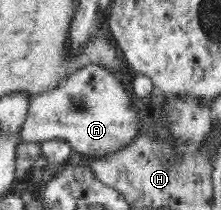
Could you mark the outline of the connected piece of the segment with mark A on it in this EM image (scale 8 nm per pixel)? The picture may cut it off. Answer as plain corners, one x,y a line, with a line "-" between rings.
91,65
73,73
57,88
30,99
27,117
21,127
21,143
49,140
66,141
70,148
85,157
103,157
126,149
141,135
139,111
129,99
121,80
109,71

